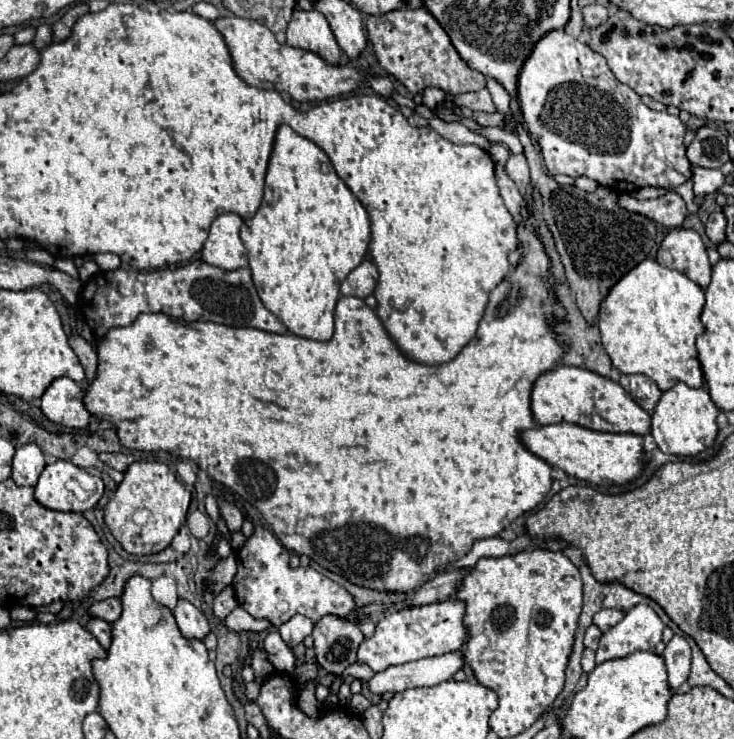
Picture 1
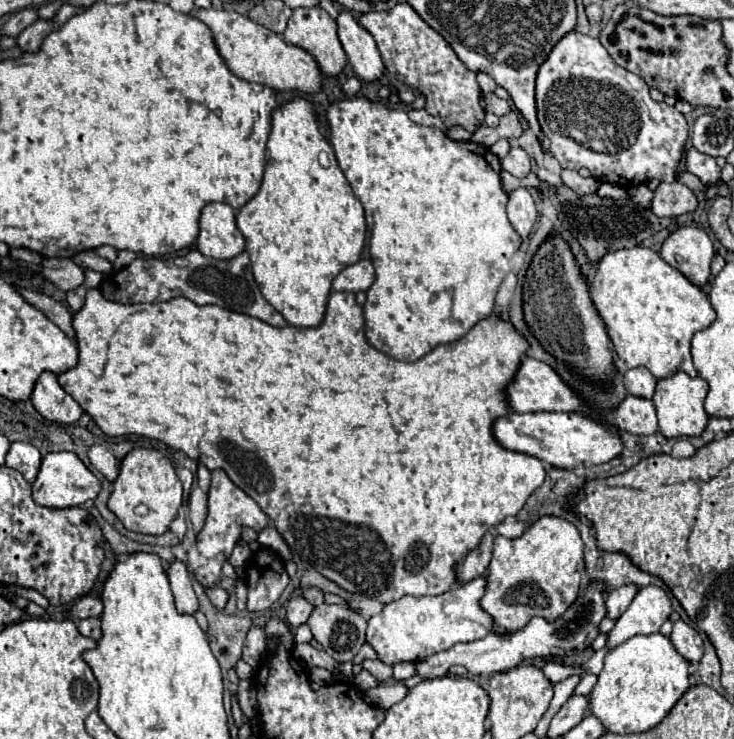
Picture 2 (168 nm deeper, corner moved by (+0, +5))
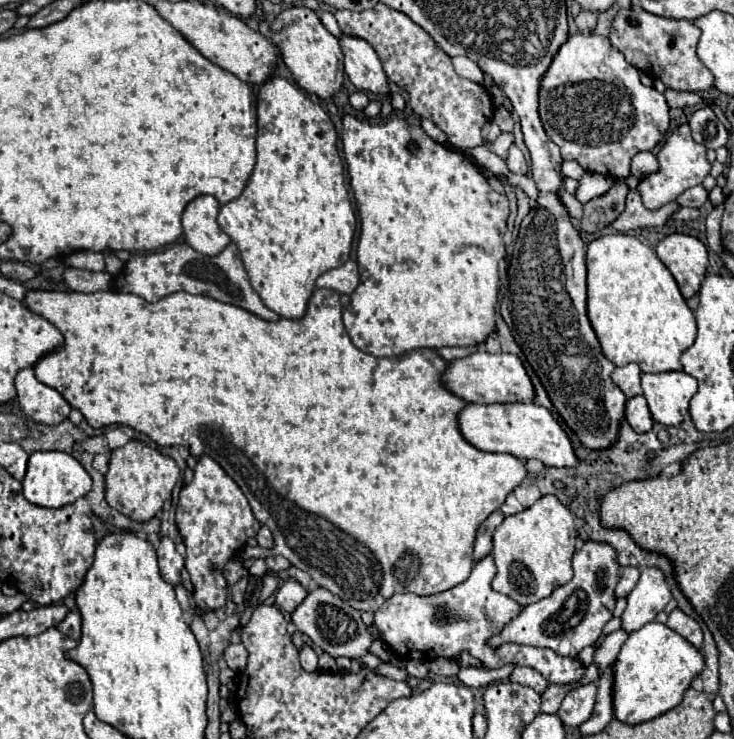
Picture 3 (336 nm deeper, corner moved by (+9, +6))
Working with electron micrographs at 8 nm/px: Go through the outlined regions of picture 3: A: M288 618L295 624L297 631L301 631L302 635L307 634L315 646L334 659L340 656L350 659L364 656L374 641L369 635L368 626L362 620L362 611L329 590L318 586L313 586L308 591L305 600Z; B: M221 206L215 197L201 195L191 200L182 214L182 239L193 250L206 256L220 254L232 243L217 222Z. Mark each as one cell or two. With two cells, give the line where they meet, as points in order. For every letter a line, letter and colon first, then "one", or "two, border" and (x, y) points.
A: one
B: one

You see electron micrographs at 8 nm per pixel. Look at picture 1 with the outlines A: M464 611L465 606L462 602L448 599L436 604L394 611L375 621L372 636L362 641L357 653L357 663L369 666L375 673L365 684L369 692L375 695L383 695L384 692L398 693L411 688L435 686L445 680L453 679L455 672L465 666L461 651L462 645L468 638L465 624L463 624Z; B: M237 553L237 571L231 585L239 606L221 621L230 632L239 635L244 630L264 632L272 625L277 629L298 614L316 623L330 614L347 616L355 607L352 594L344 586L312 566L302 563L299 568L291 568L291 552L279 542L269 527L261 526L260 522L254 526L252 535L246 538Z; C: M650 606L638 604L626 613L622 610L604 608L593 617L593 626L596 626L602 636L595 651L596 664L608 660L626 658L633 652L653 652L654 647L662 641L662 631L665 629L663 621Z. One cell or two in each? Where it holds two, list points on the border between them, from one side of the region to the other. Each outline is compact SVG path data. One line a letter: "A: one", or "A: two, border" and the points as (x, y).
A: two, border (460, 651), (449, 651), (432, 657), (423, 657), (406, 663), (389, 665), (375, 673)
B: two, border (239, 604), (255, 618), (265, 618), (272, 624)
C: two, border (624, 612), (621, 620), (602, 635)

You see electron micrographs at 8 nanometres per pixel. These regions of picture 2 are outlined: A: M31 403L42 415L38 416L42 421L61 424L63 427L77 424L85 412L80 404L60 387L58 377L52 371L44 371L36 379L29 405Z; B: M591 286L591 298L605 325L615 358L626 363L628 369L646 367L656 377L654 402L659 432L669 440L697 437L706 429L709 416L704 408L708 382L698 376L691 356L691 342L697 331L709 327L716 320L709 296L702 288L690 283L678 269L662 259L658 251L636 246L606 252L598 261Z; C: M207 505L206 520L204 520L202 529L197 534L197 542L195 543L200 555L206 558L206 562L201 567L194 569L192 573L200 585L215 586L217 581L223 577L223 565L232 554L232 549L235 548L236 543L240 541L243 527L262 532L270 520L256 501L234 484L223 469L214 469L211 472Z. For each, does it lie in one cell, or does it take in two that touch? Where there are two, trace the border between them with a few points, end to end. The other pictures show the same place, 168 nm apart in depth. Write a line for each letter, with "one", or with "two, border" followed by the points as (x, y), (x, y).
A: one
B: two, border (697, 376), (691, 376), (683, 370), (677, 370), (669, 376), (657, 380)
C: one

